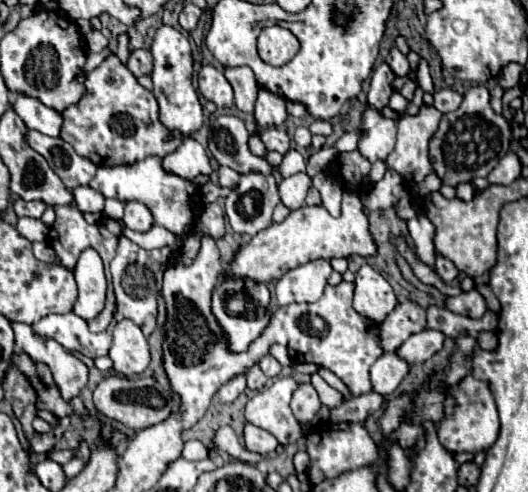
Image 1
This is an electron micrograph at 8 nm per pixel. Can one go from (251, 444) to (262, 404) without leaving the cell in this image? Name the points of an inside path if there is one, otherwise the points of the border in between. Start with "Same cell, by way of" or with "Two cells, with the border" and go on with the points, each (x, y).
Two cells, with the border (247, 423), (267, 430), (276, 437), (279, 443)

